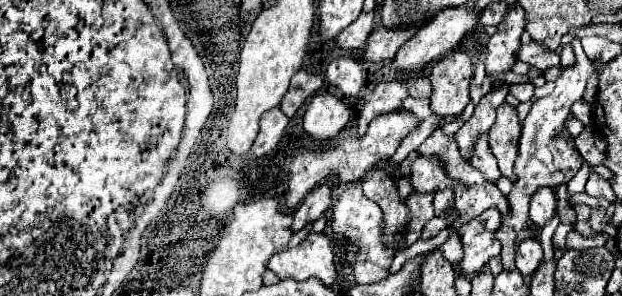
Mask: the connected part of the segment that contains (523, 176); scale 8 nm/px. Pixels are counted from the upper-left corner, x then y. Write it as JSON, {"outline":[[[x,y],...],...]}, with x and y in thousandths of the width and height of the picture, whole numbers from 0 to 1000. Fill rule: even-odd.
{"outline":[[[923,135],[920,162],[923,162],[923,182],[926,182],[926,216],[920,230],[904,230],[904,257],[894,270],[891,311],[878,331],[862,338],[855,351],[846,405],[839,412],[839,459],[836,459],[836,480],[833,480],[833,534],[830,534],[830,554],[826,554],[833,608],[826,615],[820,655],[814,662],[817,696],[820,696],[820,723],[807,736],[807,757],[814,750],[814,777],[799,784],[799,807],[804,807],[807,824],[807,885],[810,885],[810,905],[817,905],[817,916],[830,909],[828,811],[833,784],[849,750],[849,696],[852,696],[855,655],[868,635],[894,642],[900,622],[913,622],[936,561],[936,527],[926,507],[926,486],[913,480],[907,466],[907,412],[916,385],[916,358],[926,338],[936,331],[942,270],[955,250],[958,216],[939,182],[939,169],[932,155],[932,135]]]}

